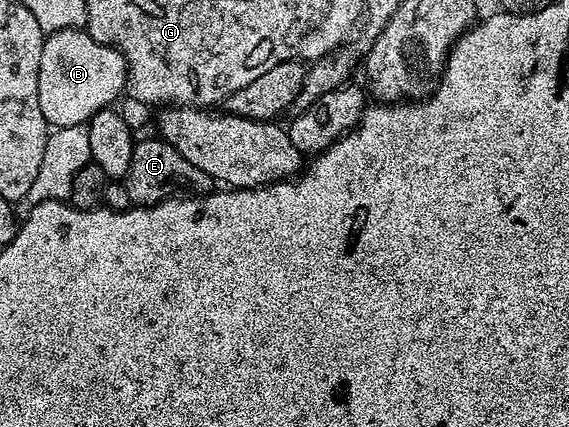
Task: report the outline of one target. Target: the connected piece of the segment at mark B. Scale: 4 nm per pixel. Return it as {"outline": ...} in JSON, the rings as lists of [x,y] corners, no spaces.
{"outline":[[[65,28],[49,33],[42,42],[37,94],[40,112],[52,128],[85,125],[125,91],[127,62],[117,48],[98,43],[82,28]]]}

